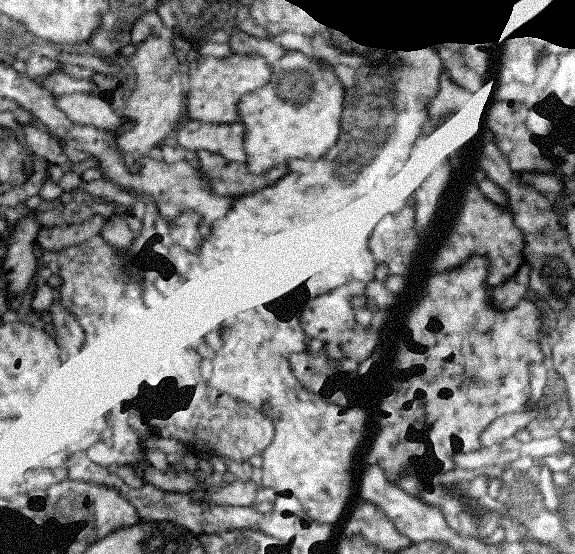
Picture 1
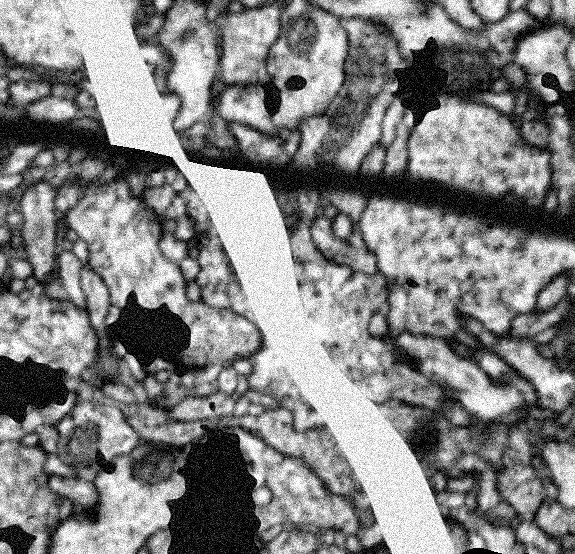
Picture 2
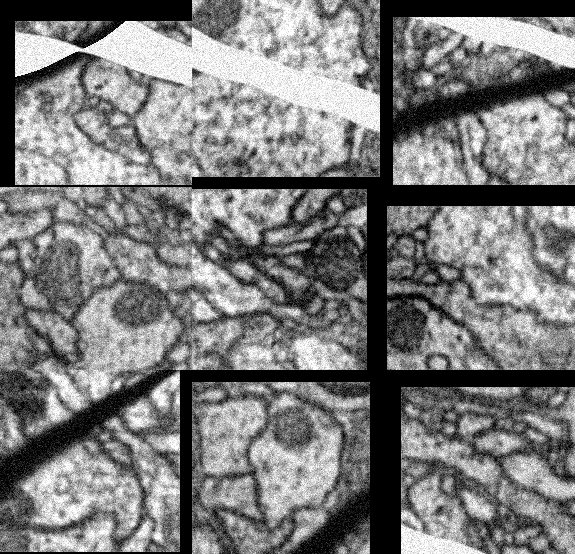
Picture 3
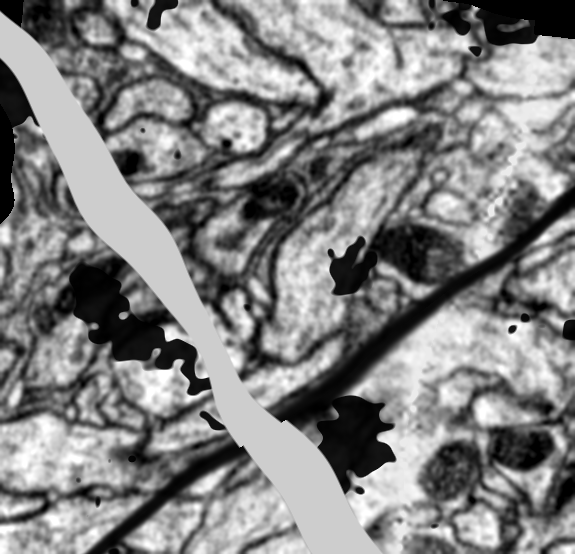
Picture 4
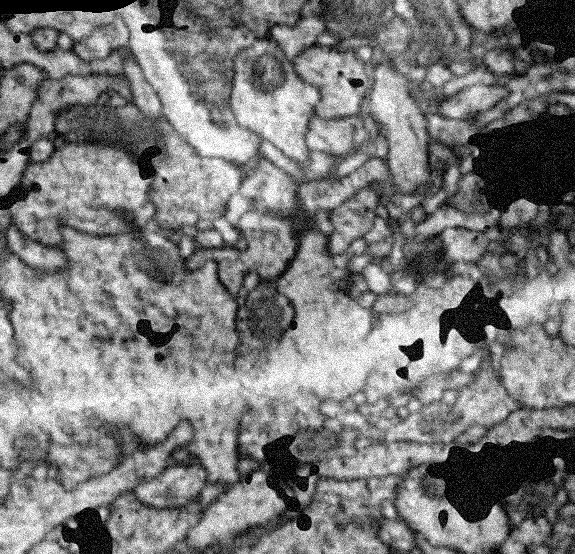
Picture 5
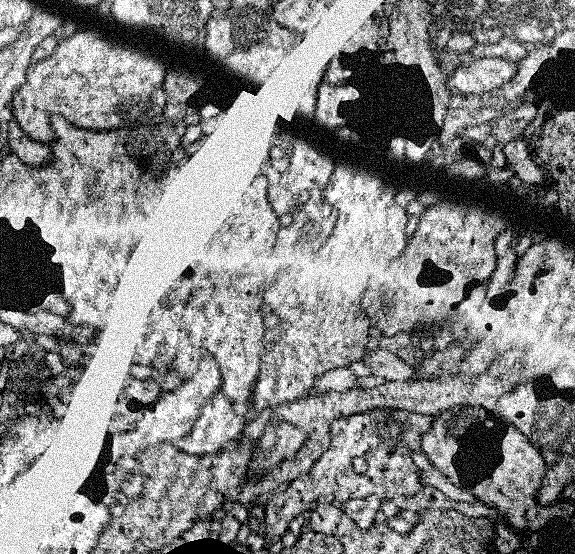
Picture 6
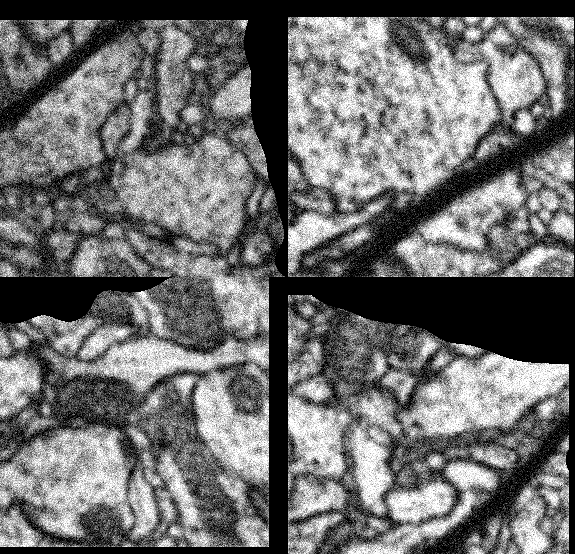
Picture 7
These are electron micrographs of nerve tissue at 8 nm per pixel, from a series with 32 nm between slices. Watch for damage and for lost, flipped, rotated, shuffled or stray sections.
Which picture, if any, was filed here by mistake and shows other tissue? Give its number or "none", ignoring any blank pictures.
4

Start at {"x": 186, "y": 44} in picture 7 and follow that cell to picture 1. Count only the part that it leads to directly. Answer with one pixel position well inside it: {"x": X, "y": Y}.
{"x": 20, "y": 264}

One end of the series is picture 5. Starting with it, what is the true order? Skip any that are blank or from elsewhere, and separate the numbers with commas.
5, 6, 1, 3, 2, 7

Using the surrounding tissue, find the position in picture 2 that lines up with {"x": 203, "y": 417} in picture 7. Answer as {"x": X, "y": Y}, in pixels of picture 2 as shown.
{"x": 340, "y": 66}

